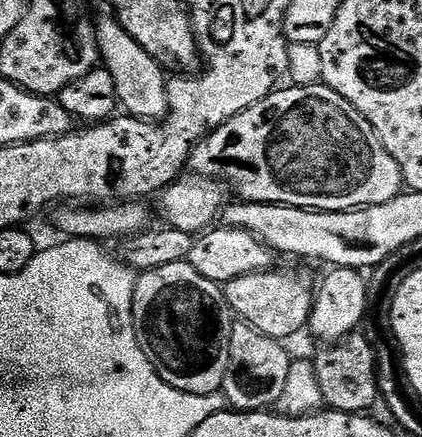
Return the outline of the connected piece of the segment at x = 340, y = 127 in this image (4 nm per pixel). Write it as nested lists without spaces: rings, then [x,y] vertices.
[[[322,81],[308,87],[285,87],[237,113],[237,117],[225,121],[225,125],[199,142],[189,160],[190,170],[222,181],[234,194],[239,194],[236,196],[240,200],[310,207],[312,211],[353,211],[357,207],[385,205],[385,201],[400,195],[405,184],[397,161],[383,148],[373,125],[341,93]]]

